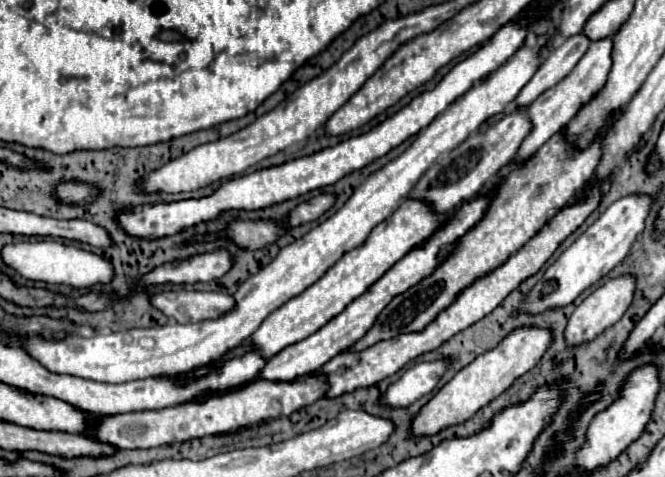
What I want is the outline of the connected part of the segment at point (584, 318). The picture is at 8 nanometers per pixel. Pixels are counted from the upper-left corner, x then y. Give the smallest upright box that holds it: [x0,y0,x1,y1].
[565,273,635,345]

